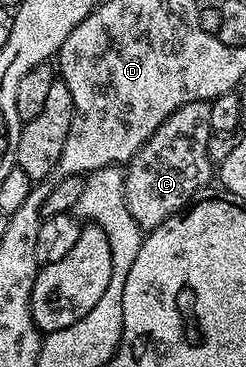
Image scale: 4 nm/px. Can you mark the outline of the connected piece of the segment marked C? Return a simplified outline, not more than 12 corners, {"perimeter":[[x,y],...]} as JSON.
{"perimeter":[[187,102],[129,159],[126,208],[142,230],[200,193],[211,110]]}

